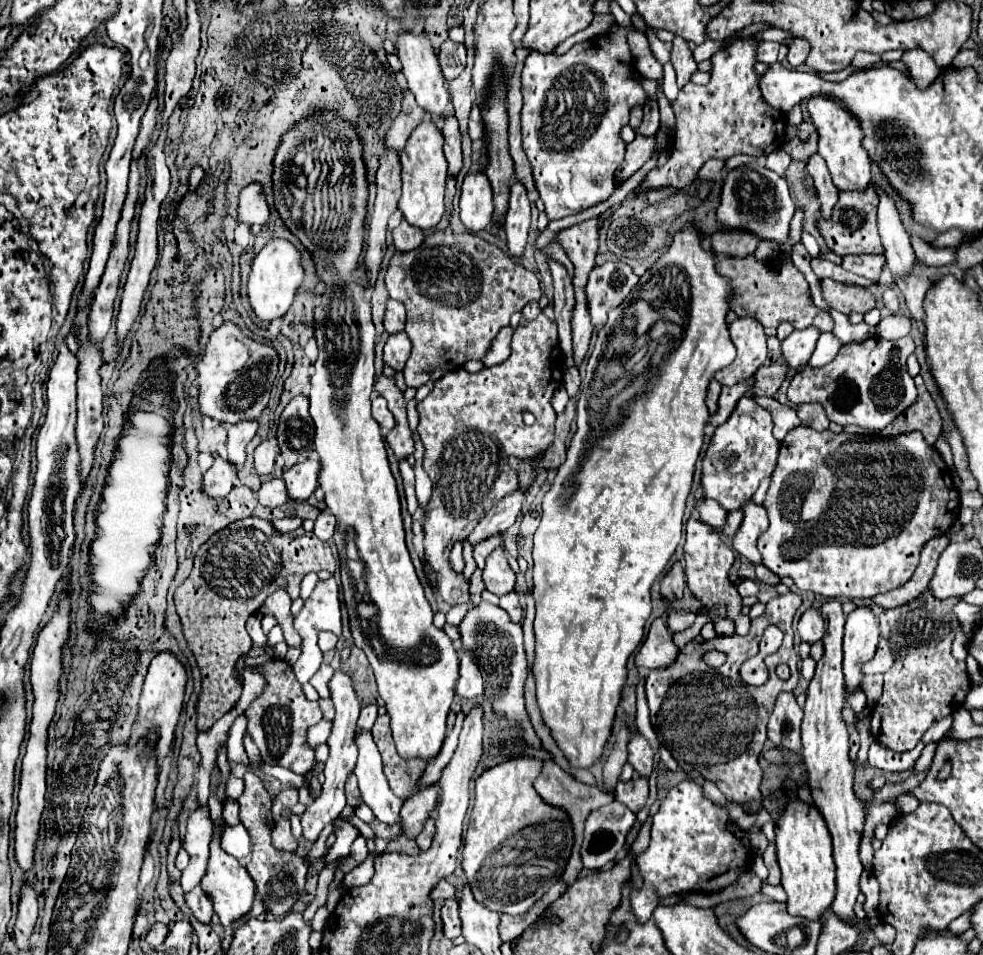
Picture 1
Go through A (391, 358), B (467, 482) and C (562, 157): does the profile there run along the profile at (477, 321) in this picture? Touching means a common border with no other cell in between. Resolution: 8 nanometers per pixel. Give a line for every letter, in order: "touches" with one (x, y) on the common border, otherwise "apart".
A: touches (410, 349)
B: touches (449, 371)
C: apart

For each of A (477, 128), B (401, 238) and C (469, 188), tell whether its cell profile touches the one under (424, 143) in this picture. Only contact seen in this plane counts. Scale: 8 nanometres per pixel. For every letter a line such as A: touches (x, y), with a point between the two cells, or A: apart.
A: apart
B: touches (414, 226)
C: apart

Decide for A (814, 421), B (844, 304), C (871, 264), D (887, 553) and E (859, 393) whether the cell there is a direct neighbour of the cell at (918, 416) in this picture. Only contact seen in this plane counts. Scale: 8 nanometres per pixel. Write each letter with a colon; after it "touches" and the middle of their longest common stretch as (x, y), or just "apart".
A: apart
B: apart
C: apart
D: touches (906, 433)
E: touches (903, 412)

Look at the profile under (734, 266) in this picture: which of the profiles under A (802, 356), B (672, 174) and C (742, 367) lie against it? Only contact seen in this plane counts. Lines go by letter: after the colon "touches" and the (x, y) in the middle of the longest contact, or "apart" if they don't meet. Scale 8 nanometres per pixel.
A: touches (809, 325)
B: apart
C: touches (753, 319)

